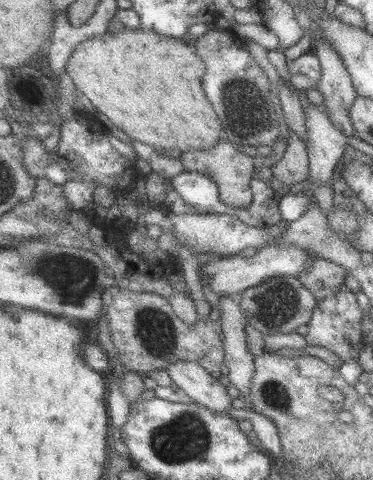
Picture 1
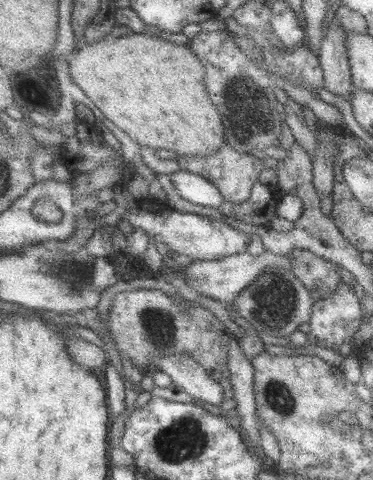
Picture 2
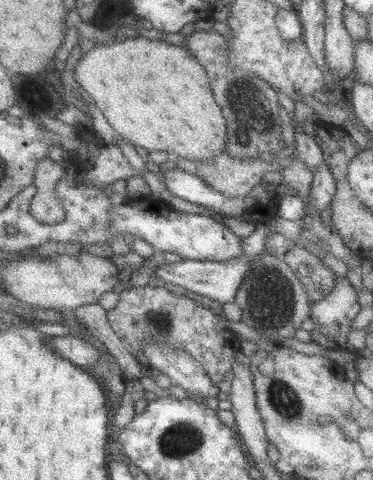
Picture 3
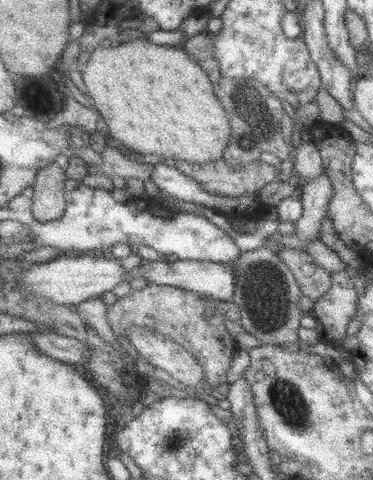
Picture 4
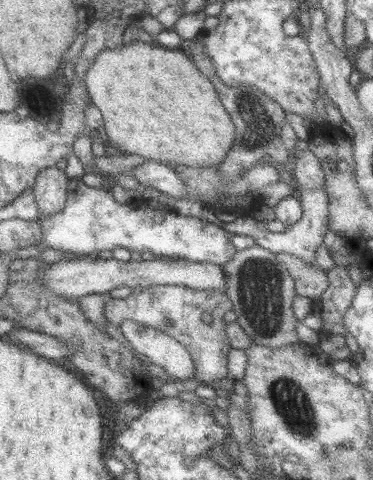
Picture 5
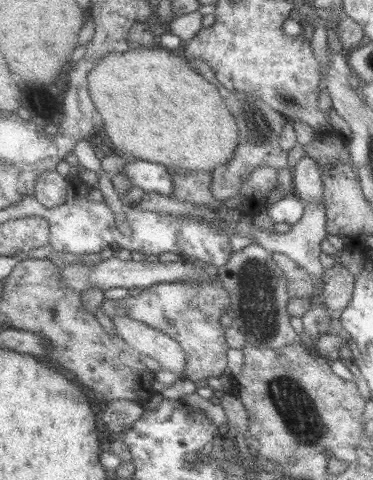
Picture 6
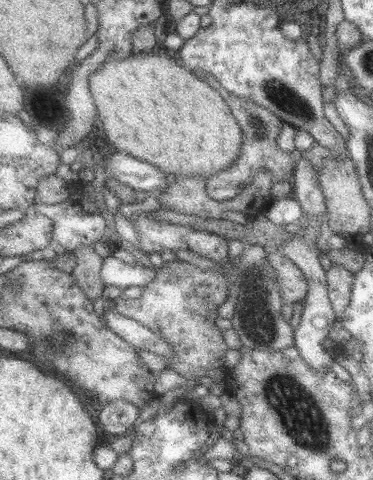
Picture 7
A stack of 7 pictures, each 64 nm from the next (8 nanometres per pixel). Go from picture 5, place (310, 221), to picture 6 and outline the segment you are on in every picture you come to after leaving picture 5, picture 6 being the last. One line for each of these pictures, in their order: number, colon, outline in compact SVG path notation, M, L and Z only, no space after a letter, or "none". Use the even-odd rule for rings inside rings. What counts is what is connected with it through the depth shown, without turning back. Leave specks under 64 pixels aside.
6: M313 202L313 204L309 204L309 208L305 208L303 220L297 226L293 226L287 234L277 234L277 232L267 234L265 230L253 226L253 220L247 218L247 216L243 216L243 220L239 220L239 234L241 236L251 236L257 244L265 246L271 254L275 254L275 252L287 254L289 258L293 258L295 262L299 262L299 266L303 266L305 270L309 270L309 274L313 278L325 278L327 270L323 268L319 256L323 252L321 250L321 242L325 240L325 236L329 236L327 224L329 224L329 220L327 220L327 206L325 206L325 202Z

